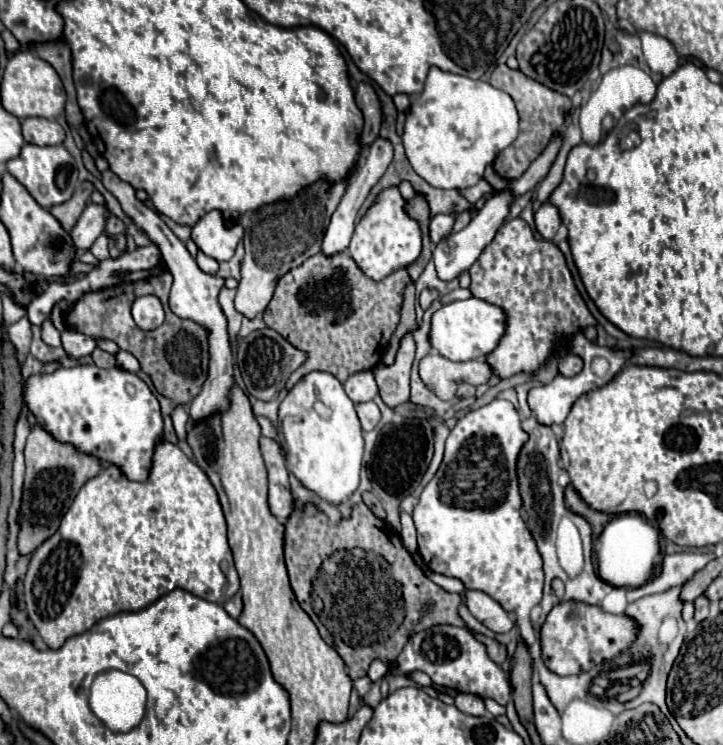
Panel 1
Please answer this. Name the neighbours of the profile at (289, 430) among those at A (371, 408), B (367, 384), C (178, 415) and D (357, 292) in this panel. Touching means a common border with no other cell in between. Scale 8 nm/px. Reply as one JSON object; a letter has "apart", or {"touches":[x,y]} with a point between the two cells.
{"A":{"touches":[358,419]},"B":{"touches":[348,395]},"C":"apart","D":{"touches":[318,370]}}

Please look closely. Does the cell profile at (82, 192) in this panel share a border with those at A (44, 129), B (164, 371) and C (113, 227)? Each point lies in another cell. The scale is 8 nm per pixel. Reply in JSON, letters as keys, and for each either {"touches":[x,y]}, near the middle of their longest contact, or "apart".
{"A":"apart","B":"apart","C":"apart"}

